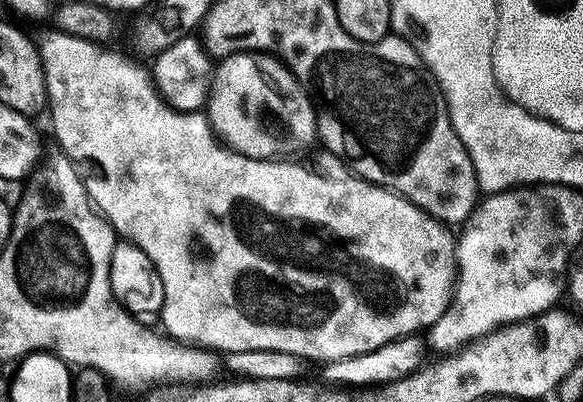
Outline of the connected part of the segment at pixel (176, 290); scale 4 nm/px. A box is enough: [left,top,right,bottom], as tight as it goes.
[38,30,456,362]

